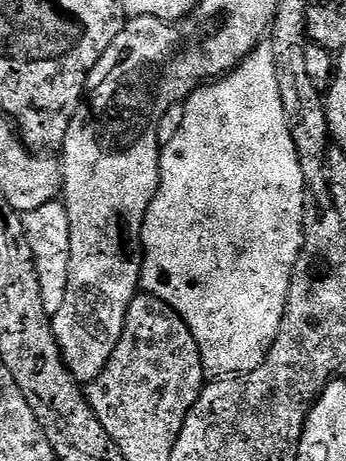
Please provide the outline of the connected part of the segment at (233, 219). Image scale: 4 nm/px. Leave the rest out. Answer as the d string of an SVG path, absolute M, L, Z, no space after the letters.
M259 46L242 59L242 63L233 72L203 84L184 101L184 122L180 126L180 134L176 134L176 138L172 138L172 142L161 149L158 157L156 198L152 198L148 206L142 227L141 291L147 296L160 298L160 302L168 302L168 306L172 306L172 310L184 318L188 330L192 330L192 338L196 338L200 346L202 361L211 377L238 376L241 372L256 370L256 366L266 361L268 350L272 342L276 342L276 334L284 318L290 279L302 249L303 222L304 174L300 174L300 158L296 154L296 142L292 142L292 134L288 130L284 102L280 102L280 86L276 83L272 54L269 47Z

